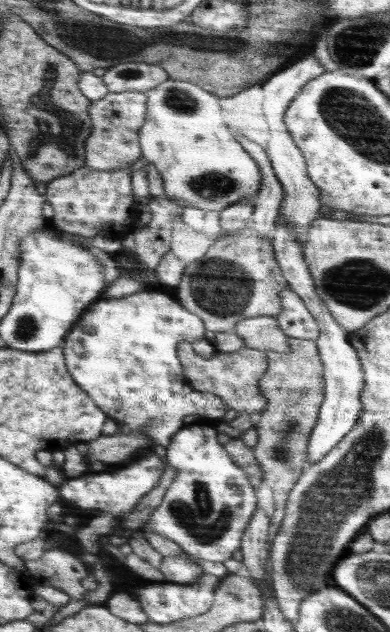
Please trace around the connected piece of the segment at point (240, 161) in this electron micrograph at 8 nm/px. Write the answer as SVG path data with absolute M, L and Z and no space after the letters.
M167 80L157 85L157 87L153 87L153 89L147 90L145 94L147 96L147 103L146 103L147 115L145 115L145 123L143 123L141 129L139 130L139 145L141 147L141 155L142 155L142 159L144 159L146 162L149 162L157 169L158 173L160 174L160 177L163 179L164 191L165 194L167 195L167 198L169 200L177 202L177 204L181 207L193 206L197 209L203 209L203 211L215 211L217 213L220 213L221 211L223 211L223 209L230 207L232 204L235 204L240 200L253 200L253 205L254 205L254 201L258 197L258 194L260 193L262 187L261 169L258 167L257 163L252 159L251 154L249 154L249 152L247 152L247 150L245 150L244 147L241 147L241 145L239 145L239 141L237 141L237 139L233 139L233 137L229 135L229 131L227 131L227 129L225 129L225 125L221 123L221 109L219 109L219 99L217 99L217 96L212 92L205 91L204 88L199 87L197 84L189 83L189 80Z

